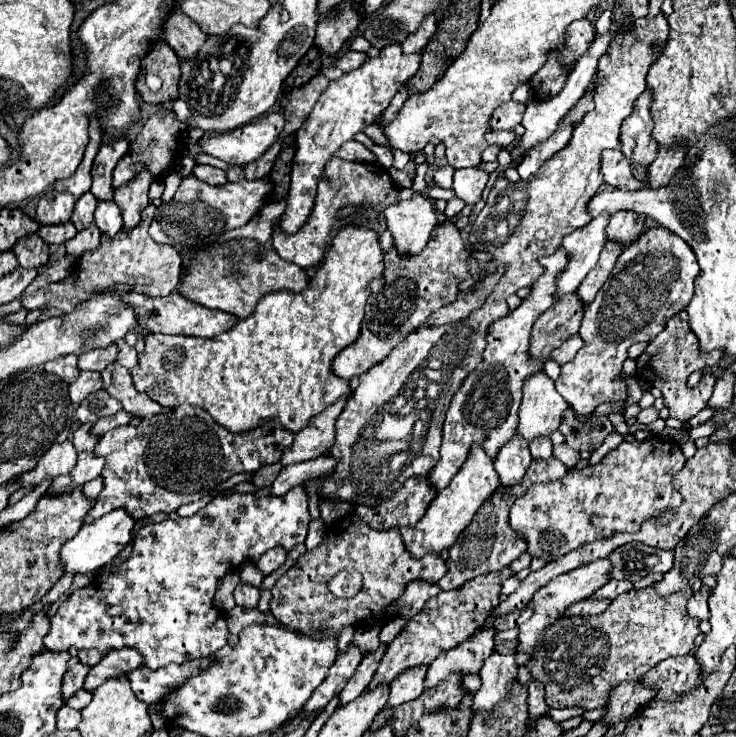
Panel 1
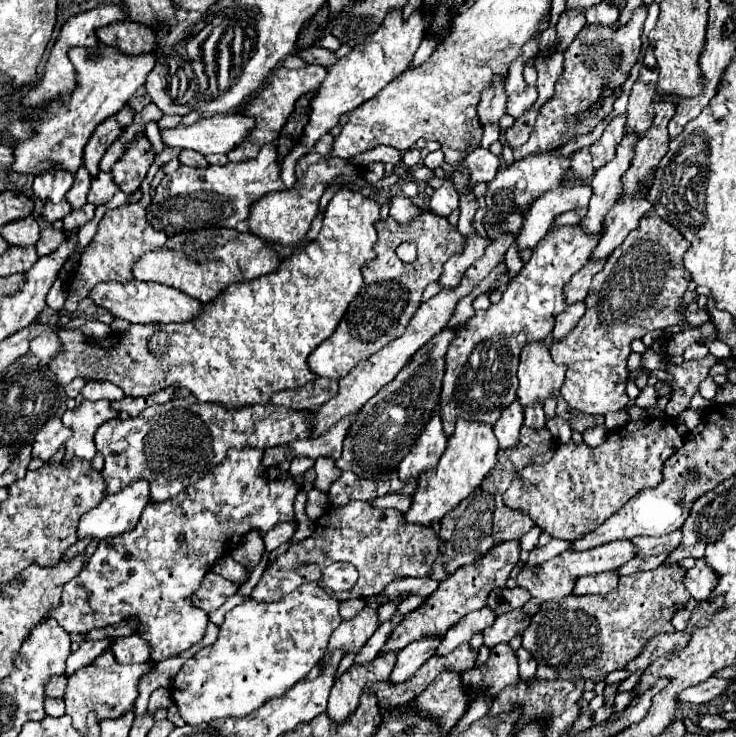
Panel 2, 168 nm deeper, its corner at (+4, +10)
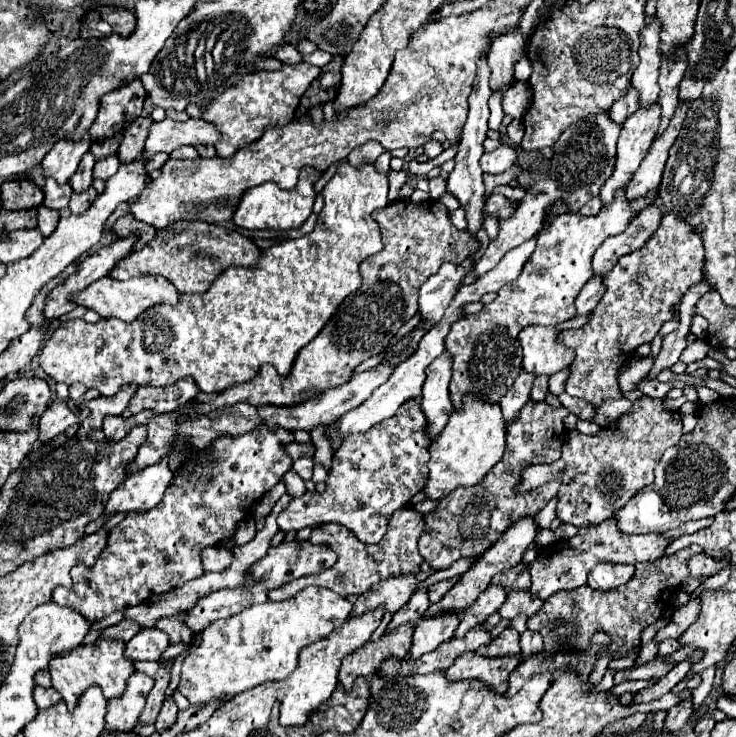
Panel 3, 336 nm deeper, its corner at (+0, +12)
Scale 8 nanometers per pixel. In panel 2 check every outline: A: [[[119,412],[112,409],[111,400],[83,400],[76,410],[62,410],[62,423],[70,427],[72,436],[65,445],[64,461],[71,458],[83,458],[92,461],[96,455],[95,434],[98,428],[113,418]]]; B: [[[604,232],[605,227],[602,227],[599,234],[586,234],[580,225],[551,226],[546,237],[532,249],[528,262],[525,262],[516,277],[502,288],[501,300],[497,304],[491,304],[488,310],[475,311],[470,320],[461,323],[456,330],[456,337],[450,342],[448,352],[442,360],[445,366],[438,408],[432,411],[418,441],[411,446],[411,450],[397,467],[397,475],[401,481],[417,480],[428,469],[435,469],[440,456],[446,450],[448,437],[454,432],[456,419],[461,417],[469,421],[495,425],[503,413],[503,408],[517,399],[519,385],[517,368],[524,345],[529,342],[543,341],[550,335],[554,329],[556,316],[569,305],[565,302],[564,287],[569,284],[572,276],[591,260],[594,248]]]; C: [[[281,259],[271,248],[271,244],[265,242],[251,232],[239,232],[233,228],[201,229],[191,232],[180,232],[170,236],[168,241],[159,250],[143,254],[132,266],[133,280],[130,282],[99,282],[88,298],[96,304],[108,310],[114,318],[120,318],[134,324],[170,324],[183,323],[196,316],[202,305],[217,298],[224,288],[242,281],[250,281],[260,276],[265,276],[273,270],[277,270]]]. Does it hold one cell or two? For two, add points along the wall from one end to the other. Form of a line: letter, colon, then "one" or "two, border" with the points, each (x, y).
A: one
B: two, border (438, 408), (442, 429), (447, 437)
C: two, border (133, 279), (151, 280), (171, 285), (187, 293), (202, 304)

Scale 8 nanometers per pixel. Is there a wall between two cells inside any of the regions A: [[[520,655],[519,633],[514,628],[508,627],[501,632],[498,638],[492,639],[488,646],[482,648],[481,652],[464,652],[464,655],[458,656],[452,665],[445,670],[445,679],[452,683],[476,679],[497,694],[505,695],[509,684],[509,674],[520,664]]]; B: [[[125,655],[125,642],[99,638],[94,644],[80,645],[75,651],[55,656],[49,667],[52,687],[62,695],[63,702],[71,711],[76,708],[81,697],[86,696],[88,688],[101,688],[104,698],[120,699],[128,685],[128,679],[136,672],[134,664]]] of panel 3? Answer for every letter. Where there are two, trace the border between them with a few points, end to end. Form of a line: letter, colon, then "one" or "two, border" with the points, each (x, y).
A: two, border (480, 652), (481, 655), (492, 658), (504, 655), (519, 656)
B: one

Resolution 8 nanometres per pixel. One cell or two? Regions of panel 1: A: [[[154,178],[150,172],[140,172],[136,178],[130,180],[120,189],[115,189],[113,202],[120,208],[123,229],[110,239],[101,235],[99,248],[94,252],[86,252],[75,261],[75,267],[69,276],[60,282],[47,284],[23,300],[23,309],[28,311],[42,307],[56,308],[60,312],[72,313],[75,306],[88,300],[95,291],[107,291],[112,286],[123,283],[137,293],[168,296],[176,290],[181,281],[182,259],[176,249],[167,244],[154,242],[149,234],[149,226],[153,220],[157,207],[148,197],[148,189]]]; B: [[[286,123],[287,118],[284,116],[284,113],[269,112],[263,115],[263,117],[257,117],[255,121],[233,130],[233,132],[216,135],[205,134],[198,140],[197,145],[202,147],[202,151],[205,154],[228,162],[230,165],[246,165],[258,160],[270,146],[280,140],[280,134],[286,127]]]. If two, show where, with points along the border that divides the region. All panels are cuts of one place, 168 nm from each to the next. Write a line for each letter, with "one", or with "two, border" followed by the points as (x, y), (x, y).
A: two, border (151, 203), (141, 212), (140, 220), (132, 229), (127, 231), (123, 229)
B: one

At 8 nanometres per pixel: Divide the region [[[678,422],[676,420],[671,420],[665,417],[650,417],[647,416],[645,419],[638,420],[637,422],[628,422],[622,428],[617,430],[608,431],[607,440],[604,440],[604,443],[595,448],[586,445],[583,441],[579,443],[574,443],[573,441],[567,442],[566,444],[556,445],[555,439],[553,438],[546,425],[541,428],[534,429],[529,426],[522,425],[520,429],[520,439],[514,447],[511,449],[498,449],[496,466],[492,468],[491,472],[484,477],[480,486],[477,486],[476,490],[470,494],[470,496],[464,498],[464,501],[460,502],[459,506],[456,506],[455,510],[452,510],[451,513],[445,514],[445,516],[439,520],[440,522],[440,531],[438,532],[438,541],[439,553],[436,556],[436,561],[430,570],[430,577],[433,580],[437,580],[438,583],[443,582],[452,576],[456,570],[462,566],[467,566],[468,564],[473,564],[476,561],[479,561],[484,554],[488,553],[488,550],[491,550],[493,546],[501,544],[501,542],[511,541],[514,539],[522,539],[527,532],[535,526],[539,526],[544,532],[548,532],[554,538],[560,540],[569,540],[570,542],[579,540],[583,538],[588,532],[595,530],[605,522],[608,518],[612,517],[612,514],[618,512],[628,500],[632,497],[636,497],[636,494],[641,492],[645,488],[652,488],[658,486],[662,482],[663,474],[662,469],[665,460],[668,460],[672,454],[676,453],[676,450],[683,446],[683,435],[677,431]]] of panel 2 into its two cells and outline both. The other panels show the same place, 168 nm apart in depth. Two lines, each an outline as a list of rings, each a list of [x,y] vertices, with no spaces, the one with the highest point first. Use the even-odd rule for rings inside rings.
[[[647,416],[637,422],[628,422],[617,430],[608,431],[607,440],[595,448],[583,441],[556,445],[549,462],[529,464],[516,471],[510,487],[503,494],[503,502],[510,509],[527,513],[535,526],[539,526],[542,531],[550,533],[554,538],[570,542],[579,540],[611,518],[612,514],[618,512],[628,500],[636,497],[643,489],[658,486],[662,482],[665,460],[683,446],[683,435],[677,431],[677,425],[676,420],[666,416]]]
[[[522,425],[520,439],[511,449],[498,449],[496,466],[484,477],[480,486],[464,498],[459,506],[451,513],[439,520],[440,531],[438,532],[439,553],[430,570],[430,577],[443,582],[452,576],[462,566],[479,561],[484,554],[488,553],[493,546],[501,542],[522,539],[527,532],[534,527],[534,521],[523,511],[508,508],[503,502],[503,494],[510,487],[510,483],[518,469],[529,466],[529,464],[543,464],[549,462],[555,452],[555,439],[546,425],[534,429]]]

